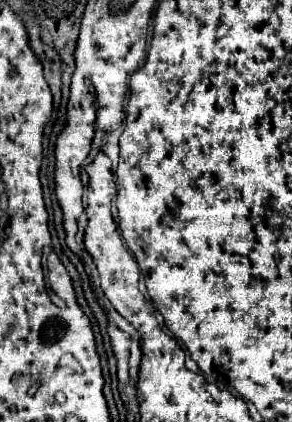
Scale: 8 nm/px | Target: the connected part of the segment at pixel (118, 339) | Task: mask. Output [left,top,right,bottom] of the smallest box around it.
[110,322,130,386]

